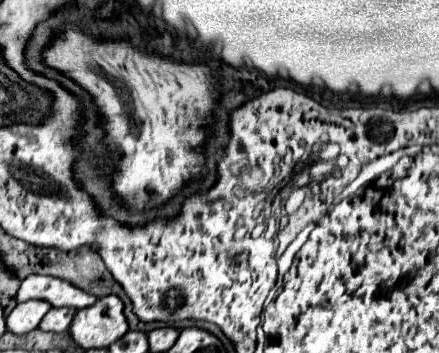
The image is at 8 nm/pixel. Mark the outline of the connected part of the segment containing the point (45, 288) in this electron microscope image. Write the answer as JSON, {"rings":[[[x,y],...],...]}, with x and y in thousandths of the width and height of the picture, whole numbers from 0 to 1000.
{"rings":[[[66,776],[48,799],[48,816],[39,827],[39,856],[57,856],[57,850],[107,850],[125,873],[153,867],[185,878],[207,867],[221,850],[221,839],[125,782]]]}

